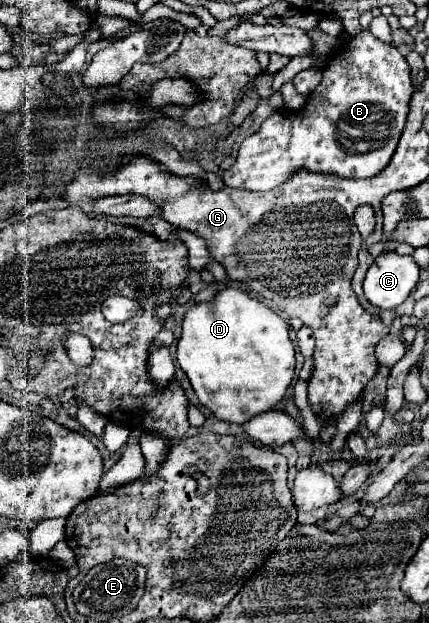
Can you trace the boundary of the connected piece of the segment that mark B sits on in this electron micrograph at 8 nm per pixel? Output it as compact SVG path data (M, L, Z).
M367 29L359 35L345 41L325 63L323 79L307 97L307 103L297 109L279 109L269 119L263 121L261 129L247 137L241 147L237 161L231 169L223 173L225 185L233 189L247 189L247 191L271 191L285 179L291 179L297 171L313 171L313 173L329 173L347 179L367 179L371 175L381 173L393 151L397 149L401 131L407 121L409 101L413 95L413 83L409 75L407 59L395 49L393 43L385 43L373 37Z

